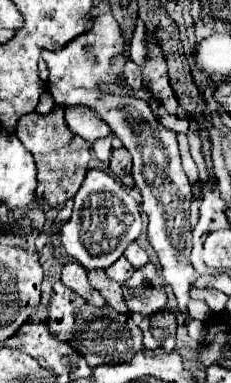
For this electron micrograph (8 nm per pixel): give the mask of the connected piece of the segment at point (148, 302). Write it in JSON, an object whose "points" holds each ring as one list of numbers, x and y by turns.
{"points":[[155,263,143,265,143,269,135,269,133,277,125,281,125,303,133,313,141,313,143,317,155,315,165,309,165,281,157,271]]}

